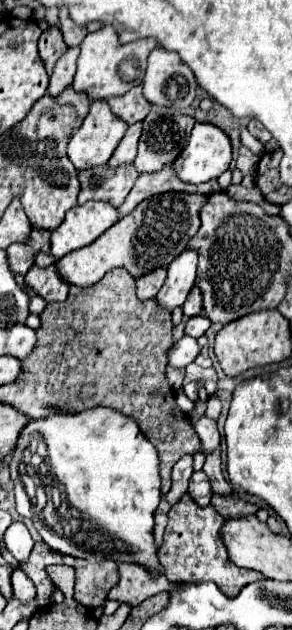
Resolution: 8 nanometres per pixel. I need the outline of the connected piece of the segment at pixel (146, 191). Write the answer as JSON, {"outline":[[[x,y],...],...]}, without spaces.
{"outline":[[[172,166],[162,168],[160,172],[152,172],[152,174],[140,174],[134,188],[130,190],[130,194],[126,196],[124,204],[118,206],[120,218],[130,214],[142,200],[152,198],[156,194],[164,194],[164,192],[198,192],[198,194],[208,194],[208,192],[218,192],[220,186],[216,180],[210,180],[208,184],[198,184],[198,186],[188,186],[180,180],[176,180],[176,176],[172,176]]]}

